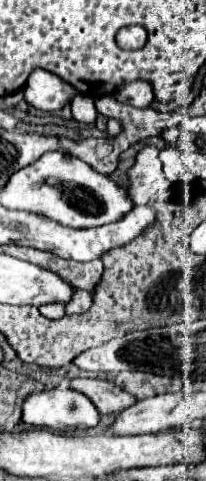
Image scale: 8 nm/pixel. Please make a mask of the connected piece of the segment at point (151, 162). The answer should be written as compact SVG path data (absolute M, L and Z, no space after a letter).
M145 146L137 154L135 166L129 170L129 194L137 206L147 204L151 194L157 194L163 188L165 176L161 166L155 146Z

